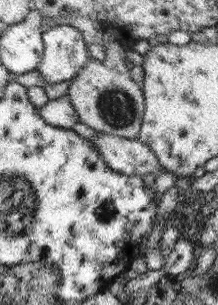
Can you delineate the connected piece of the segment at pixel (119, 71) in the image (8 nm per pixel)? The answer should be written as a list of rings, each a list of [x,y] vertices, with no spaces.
[[[118,40],[106,45],[106,56],[102,61],[89,59],[68,83],[66,96],[75,110],[77,119],[96,132],[105,133],[125,139],[135,138],[141,125],[144,112],[142,89],[129,77],[124,64],[125,52],[129,49],[127,42]]]

